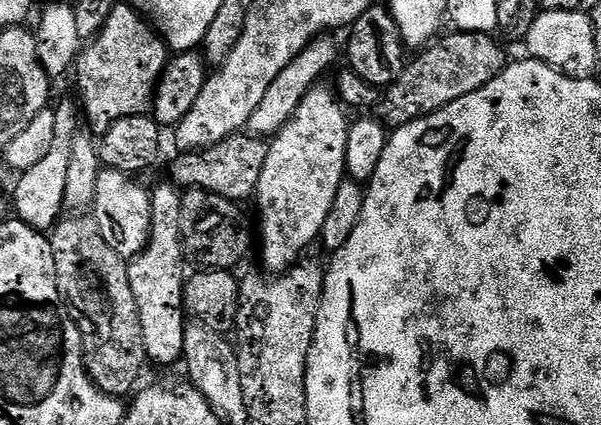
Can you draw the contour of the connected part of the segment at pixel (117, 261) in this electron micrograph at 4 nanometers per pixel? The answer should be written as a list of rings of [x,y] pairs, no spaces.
[[[73,213],[62,218],[52,228],[49,244],[55,257],[57,287],[81,334],[81,347],[85,350],[85,368],[91,381],[103,393],[118,397],[125,397],[125,394],[128,396],[138,386],[136,383],[141,370],[147,367],[143,349],[143,325],[139,325],[139,309],[135,305],[135,293],[131,293],[128,262],[122,259],[119,253],[115,253],[111,245],[107,245],[100,222],[89,213]]]

